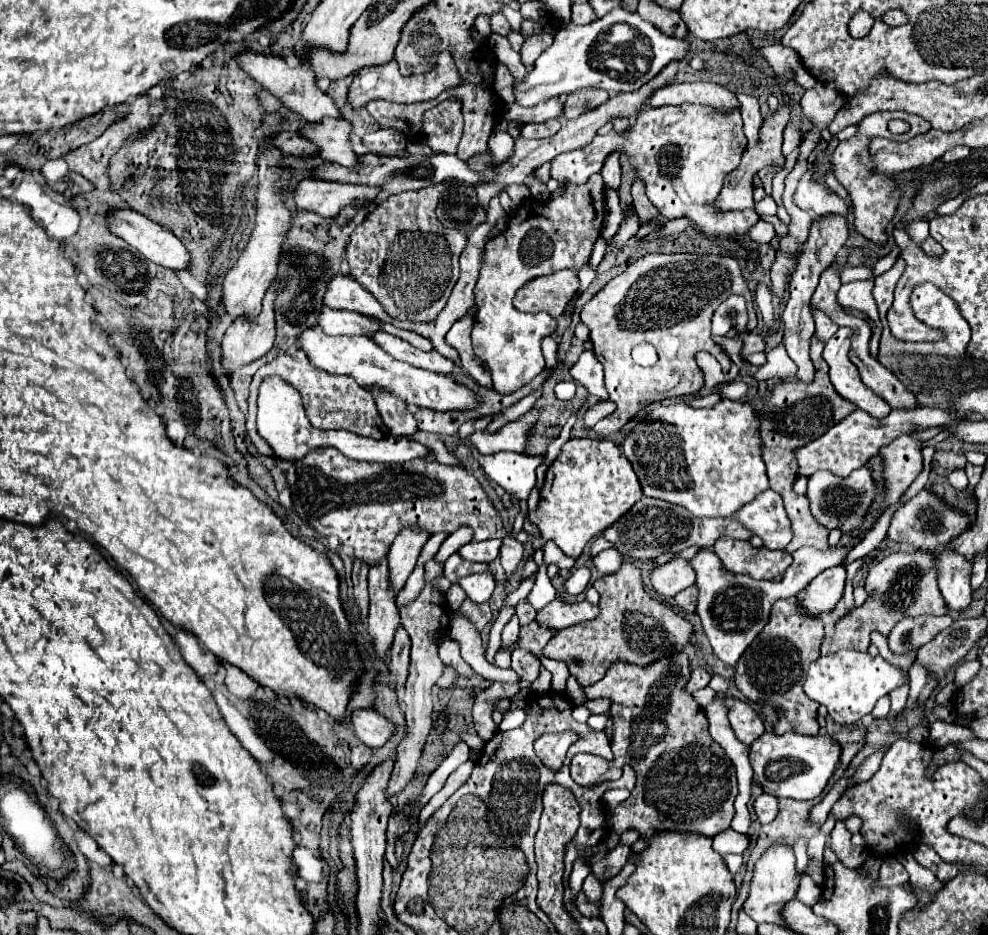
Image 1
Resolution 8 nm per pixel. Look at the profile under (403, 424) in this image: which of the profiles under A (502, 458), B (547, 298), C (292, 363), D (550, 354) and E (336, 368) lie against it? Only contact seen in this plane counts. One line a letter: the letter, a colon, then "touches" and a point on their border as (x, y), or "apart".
A: apart
B: apart
C: touches (378, 411)
D: apart
E: touches (390, 394)

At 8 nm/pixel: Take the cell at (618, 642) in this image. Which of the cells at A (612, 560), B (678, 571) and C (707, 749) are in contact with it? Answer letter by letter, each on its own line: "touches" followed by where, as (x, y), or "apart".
A: touches (616, 571)
B: touches (661, 598)
C: touches (634, 664)

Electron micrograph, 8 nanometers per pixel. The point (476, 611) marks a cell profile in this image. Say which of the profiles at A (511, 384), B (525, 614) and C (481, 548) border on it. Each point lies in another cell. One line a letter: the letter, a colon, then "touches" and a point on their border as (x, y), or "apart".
A: apart
B: apart
C: apart

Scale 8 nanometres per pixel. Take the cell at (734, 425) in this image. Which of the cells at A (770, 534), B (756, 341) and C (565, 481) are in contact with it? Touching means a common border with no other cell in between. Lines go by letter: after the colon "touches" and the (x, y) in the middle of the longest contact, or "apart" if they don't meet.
A: touches (750, 501)
B: apart
C: touches (633, 469)

